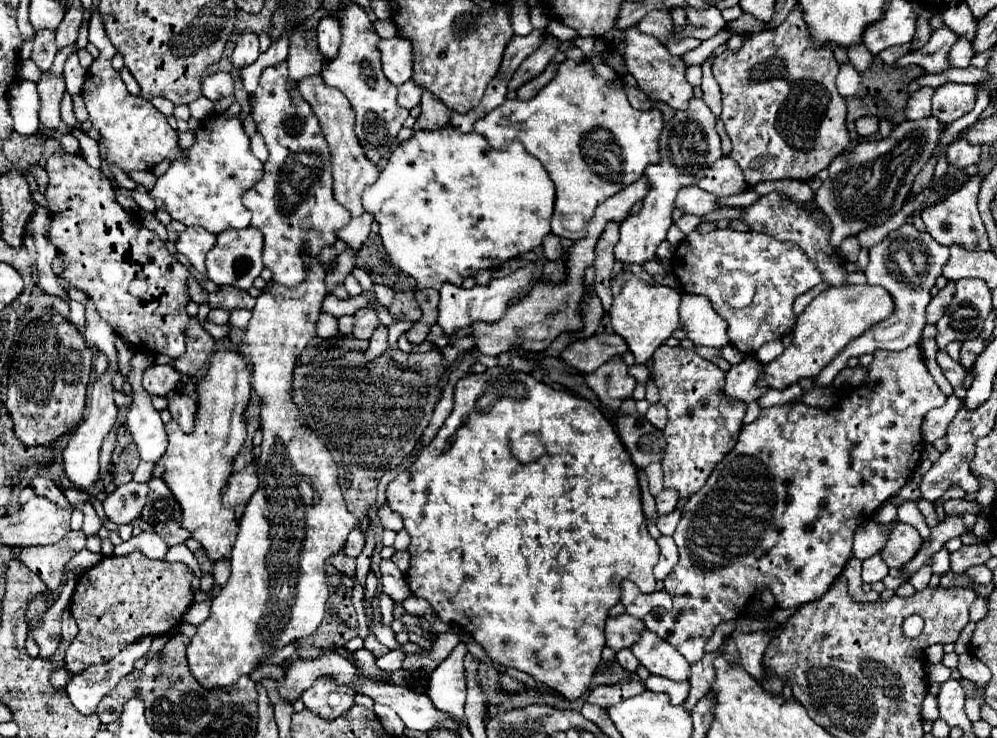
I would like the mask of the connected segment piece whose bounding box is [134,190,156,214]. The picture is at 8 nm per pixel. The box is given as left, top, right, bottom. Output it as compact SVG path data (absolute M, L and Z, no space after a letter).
M134 190L134 200L138 202L138 206L140 206L142 210L156 214L156 204L154 204L154 198L150 198L150 194L138 194L138 192Z

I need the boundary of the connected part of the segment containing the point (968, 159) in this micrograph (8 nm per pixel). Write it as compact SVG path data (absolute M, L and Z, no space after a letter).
M962 138L952 142L946 148L948 164L958 168L958 170L962 170L962 168L966 168L970 164L976 164L978 158L980 158L980 146L970 146L968 142L962 142Z

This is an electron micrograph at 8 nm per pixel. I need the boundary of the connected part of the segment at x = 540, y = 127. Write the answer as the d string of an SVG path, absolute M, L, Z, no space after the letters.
M598 56L586 58L582 64L574 64L572 60L564 60L558 66L554 82L544 86L534 98L506 98L498 108L478 118L474 124L474 132L484 134L484 138L494 148L502 148L512 140L520 140L524 148L536 156L552 182L556 184L556 208L552 216L552 232L556 236L564 236L570 240L584 238L584 234L572 234L562 226L562 220L572 214L582 214L584 218L592 218L594 210L612 194L622 190L624 186L636 182L648 164L658 162L658 136L662 132L662 114L660 110L634 110L622 90L622 78L614 70L610 70Z

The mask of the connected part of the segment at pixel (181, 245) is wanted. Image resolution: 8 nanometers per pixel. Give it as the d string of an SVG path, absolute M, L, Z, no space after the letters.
M190 226L180 234L180 240L176 244L178 252L184 254L190 264L202 274L206 276L206 266L204 266L204 256L206 252L214 246L216 242L216 234L200 228L200 226Z

